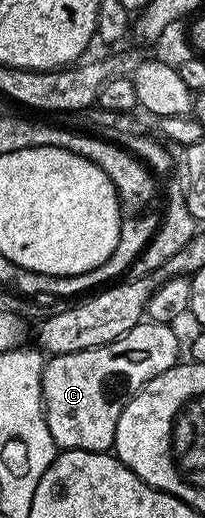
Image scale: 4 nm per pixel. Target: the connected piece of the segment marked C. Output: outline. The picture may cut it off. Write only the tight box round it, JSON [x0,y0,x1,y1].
[42,320,179,453]

